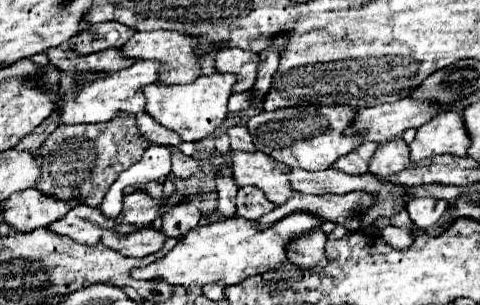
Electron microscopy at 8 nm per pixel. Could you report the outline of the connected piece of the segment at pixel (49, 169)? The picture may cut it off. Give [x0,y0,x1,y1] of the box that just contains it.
[34,114,150,208]

